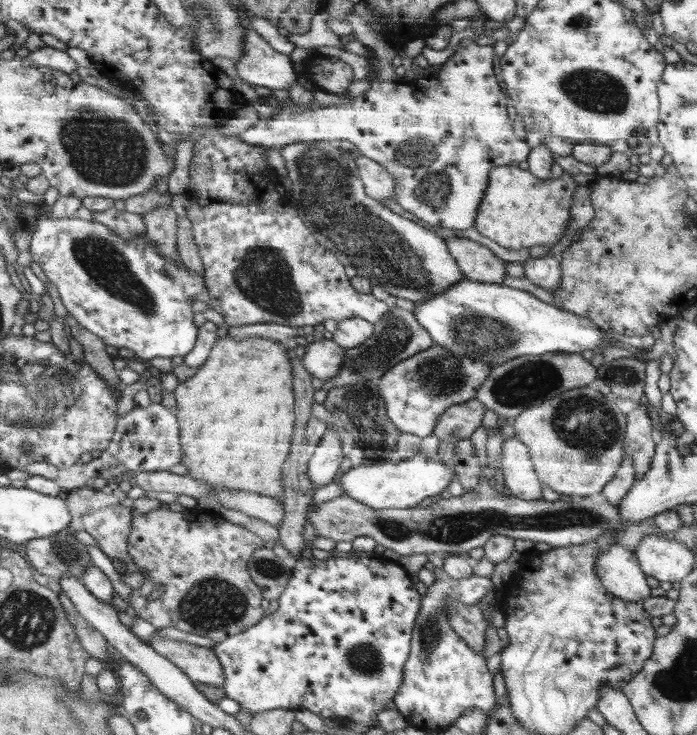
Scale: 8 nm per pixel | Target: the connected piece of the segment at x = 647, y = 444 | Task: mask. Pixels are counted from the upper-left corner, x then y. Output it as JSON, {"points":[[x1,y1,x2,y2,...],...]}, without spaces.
{"points":[[641,403,627,415,627,434,623,442,628,456,634,462,635,476,639,479,650,470,658,442,647,407,647,403]]}

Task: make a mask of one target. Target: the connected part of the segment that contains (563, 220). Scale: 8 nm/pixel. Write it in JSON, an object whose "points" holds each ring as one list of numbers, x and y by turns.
{"points":[[508,165,494,168,489,174,486,194,474,220,474,228,482,236,494,240,502,248,530,248,534,252,543,251,544,247,551,249,560,238,564,238,564,232,572,220,572,196,579,185,570,172,565,172,560,178,552,179,550,176,549,180,542,180,529,170,520,170,520,166,514,168]]}

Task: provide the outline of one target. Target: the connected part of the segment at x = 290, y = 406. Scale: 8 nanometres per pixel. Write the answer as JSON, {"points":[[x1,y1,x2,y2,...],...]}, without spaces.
{"points":[[232,335,218,337,196,374,186,382,180,382,174,390,174,413,184,453,180,463,188,469,187,474,214,487,262,493,282,502,284,488,280,486,280,468,288,456,292,428,295,428,294,395,291,356,276,339,259,336,236,339]]}

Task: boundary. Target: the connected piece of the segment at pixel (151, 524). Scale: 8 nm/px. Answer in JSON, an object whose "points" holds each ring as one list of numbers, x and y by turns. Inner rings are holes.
{"points":[[198,506,188,512,172,512,166,508,152,510,148,514,134,516,131,535,127,540,127,554,137,566,147,569,148,584,134,589,128,596,134,613,150,621,154,628,174,626,178,630,204,635,215,640,215,645,229,637,259,623,264,618,262,610,262,590,252,581,248,573,248,560,255,551,264,547,264,541,242,526,237,526,222,518,213,509],[162,587,162,592,155,595]]}

